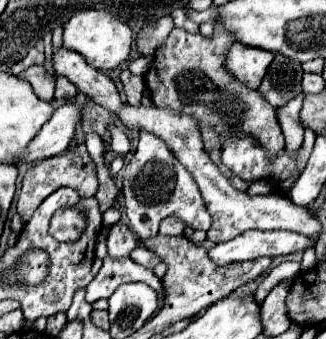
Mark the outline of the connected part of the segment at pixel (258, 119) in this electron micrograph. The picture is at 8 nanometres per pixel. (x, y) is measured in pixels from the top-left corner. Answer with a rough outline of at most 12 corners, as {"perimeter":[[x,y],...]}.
{"perimeter":[[173,28],[145,74],[153,104],[197,120],[205,152],[219,134],[253,134],[277,156],[275,108],[225,68],[235,34]]}

